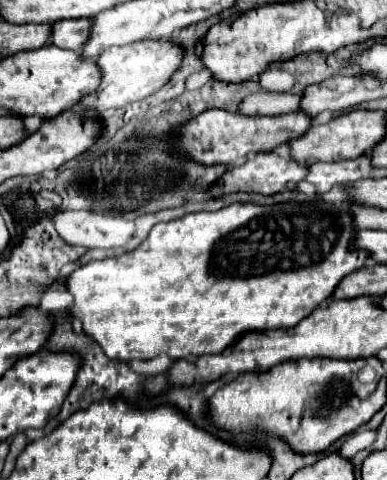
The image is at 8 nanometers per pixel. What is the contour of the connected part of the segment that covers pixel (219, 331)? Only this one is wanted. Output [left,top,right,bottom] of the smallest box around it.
[65,199,369,361]

